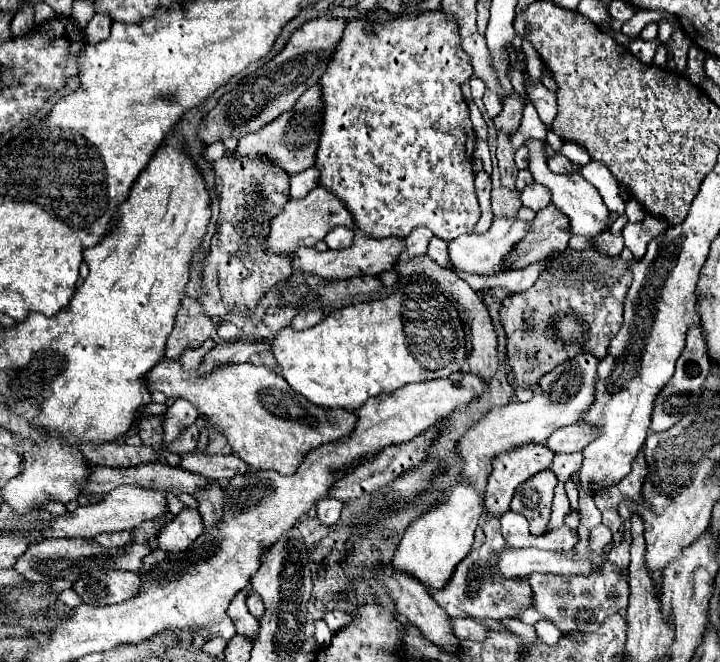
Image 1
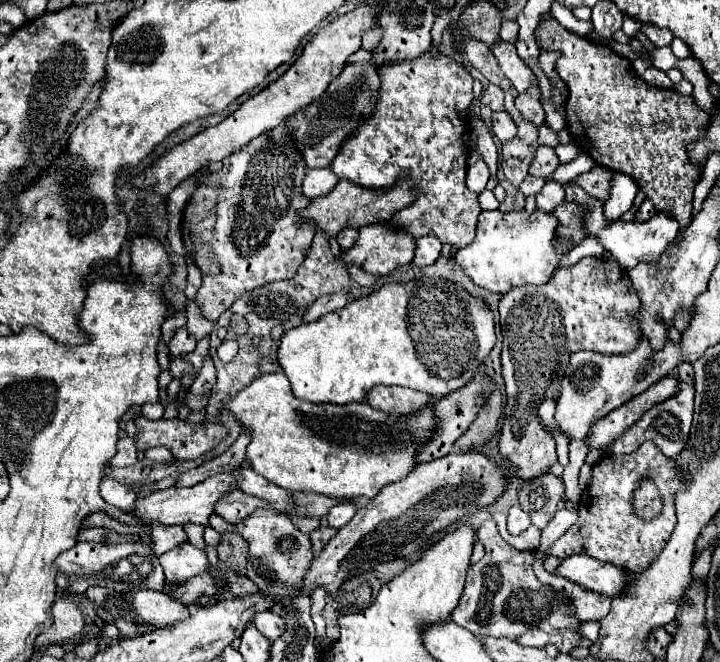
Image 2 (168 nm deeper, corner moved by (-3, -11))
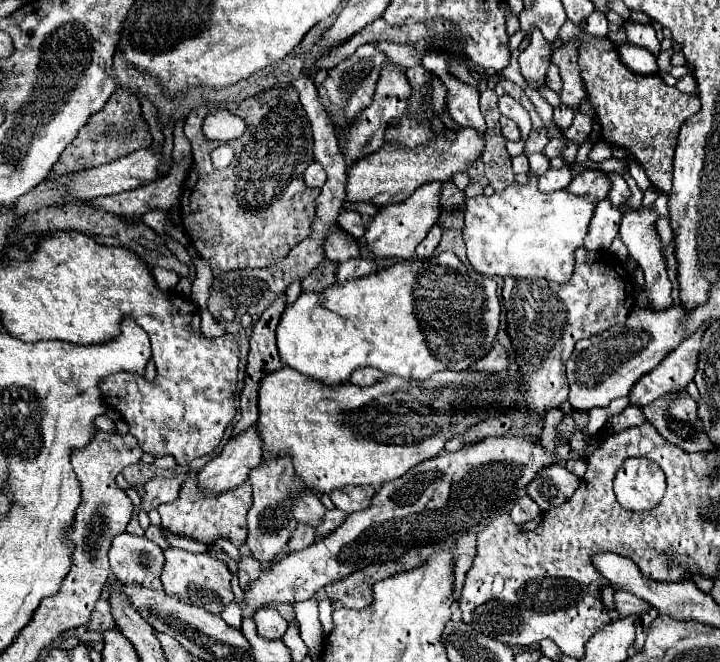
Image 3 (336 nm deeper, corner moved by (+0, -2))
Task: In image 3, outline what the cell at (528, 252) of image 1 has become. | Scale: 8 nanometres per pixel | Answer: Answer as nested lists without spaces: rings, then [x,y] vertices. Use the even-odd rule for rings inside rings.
[[[585,170],[567,186],[571,194],[591,194],[595,200],[607,198],[611,182],[607,182],[607,172],[603,170]]]

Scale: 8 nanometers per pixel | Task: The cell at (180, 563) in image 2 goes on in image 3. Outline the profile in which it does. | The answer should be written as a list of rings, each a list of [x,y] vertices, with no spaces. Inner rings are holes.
[[[179,548],[165,550],[165,566],[161,574],[163,590],[169,596],[179,598],[181,602],[191,602],[195,606],[203,606],[207,612],[221,614],[229,602],[233,602],[231,590],[231,572],[229,568],[209,554],[191,554]]]

